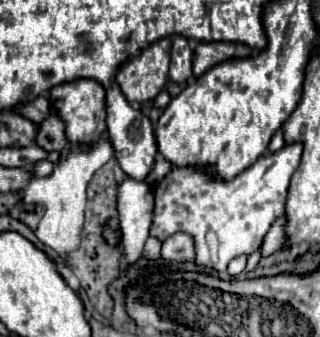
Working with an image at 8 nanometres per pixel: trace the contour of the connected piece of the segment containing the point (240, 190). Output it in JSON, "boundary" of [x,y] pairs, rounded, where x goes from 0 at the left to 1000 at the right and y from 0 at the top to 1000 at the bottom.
{"boundary":[[[900,427],[856,457],[813,463],[781,499],[719,540],[650,528],[619,499],[550,499],[481,558],[481,647],[469,700],[513,718],[550,688],[594,694],[613,736],[613,783],[669,807],[706,807],[719,772],[813,742],[831,688],[888,635],[894,570],[944,463],[944,427]]]}

